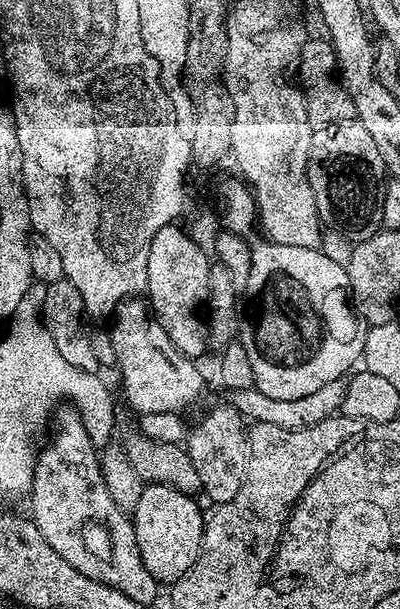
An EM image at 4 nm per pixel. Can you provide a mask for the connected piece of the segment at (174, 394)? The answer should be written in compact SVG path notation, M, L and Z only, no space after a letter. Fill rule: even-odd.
M142 298L127 299L120 303L115 309L113 322L115 324L110 325L109 332L118 359L117 370L123 374L123 393L127 397L128 405L139 411L140 416L149 413L185 412L186 407L203 391L203 375L195 368L196 360L186 359L175 348L173 341L169 341L165 329L161 329L161 325Z

